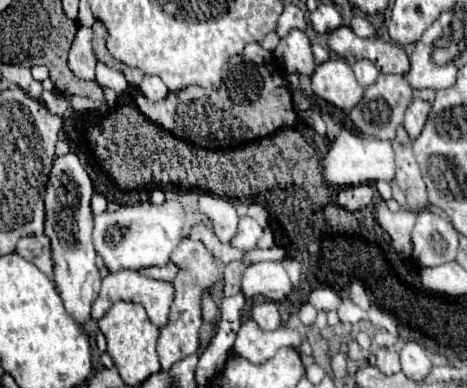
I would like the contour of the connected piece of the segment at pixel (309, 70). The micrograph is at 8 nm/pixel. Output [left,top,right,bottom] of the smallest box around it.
[275,29,317,77]

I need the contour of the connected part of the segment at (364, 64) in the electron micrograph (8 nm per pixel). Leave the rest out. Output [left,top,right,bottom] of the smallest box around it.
[353,59,379,87]

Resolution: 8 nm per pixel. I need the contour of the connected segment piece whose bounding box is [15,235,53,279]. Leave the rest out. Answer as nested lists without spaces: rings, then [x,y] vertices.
[[[35,235],[35,237],[23,237],[17,243],[15,249],[23,259],[35,263],[49,279],[53,279],[53,261],[51,261],[51,249],[49,249],[49,239],[45,235]]]

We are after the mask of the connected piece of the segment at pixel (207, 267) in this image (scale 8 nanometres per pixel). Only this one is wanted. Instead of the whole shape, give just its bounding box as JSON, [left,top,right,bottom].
[157,241,221,371]

